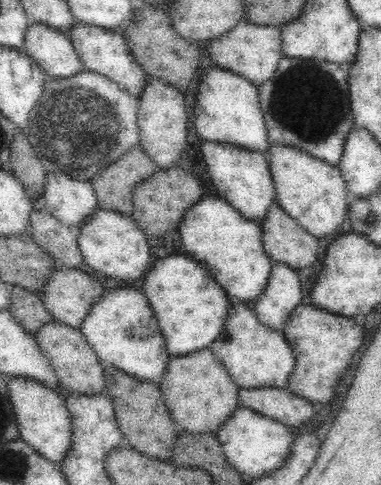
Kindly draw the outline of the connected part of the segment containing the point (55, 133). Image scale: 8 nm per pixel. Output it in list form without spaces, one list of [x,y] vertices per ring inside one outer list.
[[[86,70],[65,78],[46,77],[45,80],[42,97],[33,107],[24,133],[28,135],[36,157],[48,172],[62,172],[80,181],[90,181],[127,151],[139,146],[139,98],[128,94],[107,77]]]

